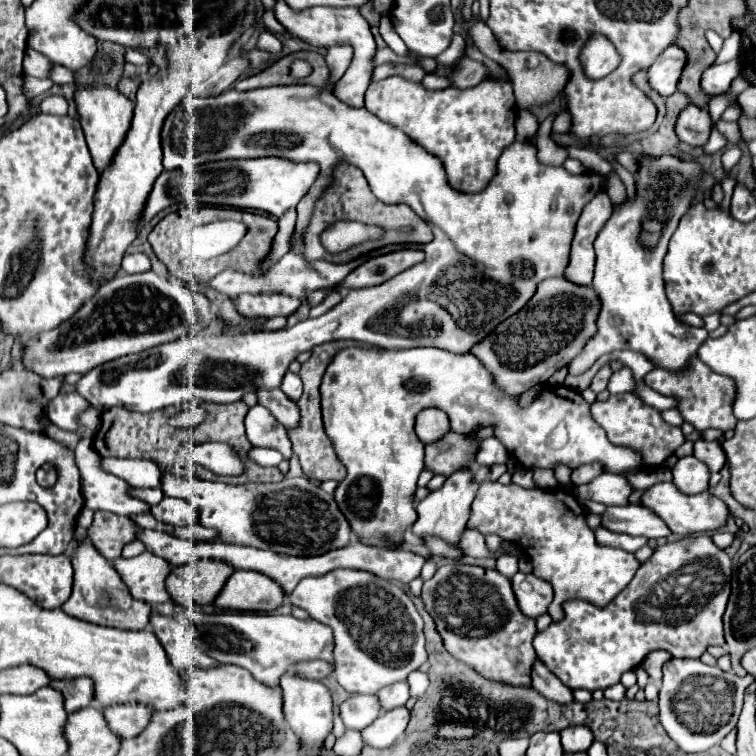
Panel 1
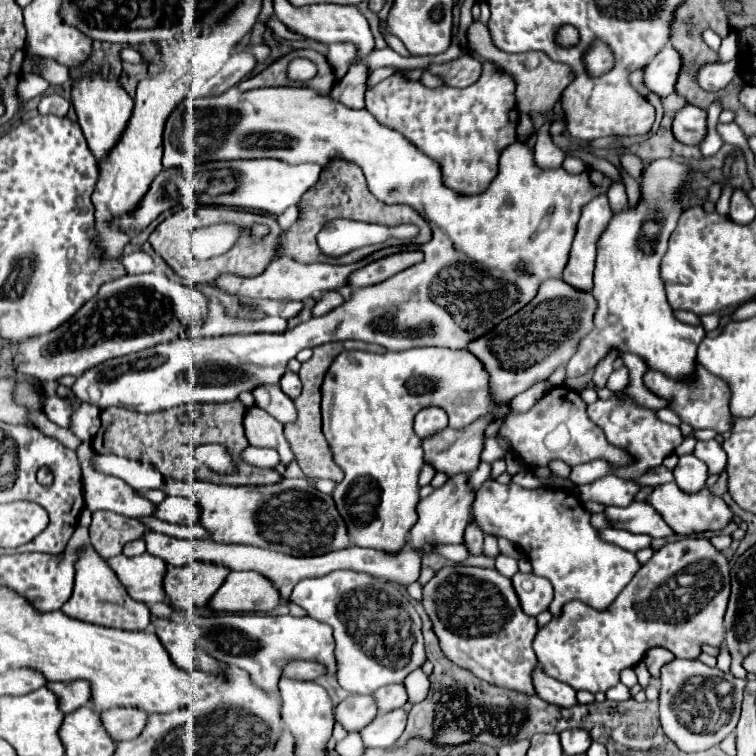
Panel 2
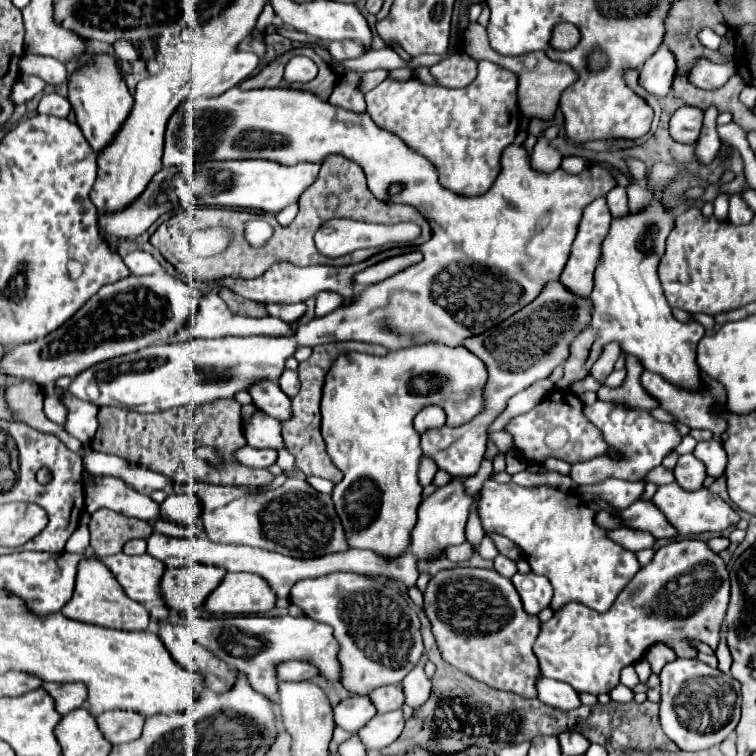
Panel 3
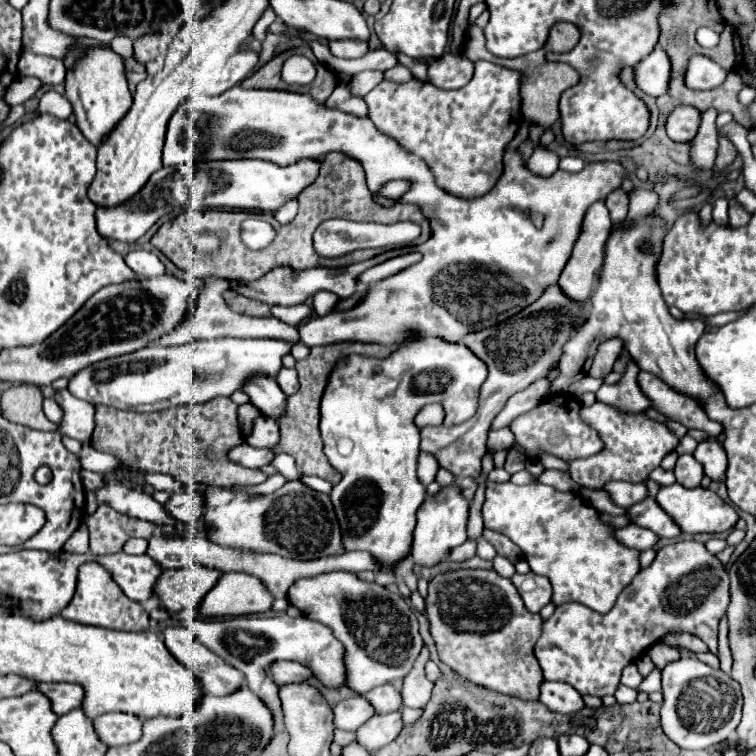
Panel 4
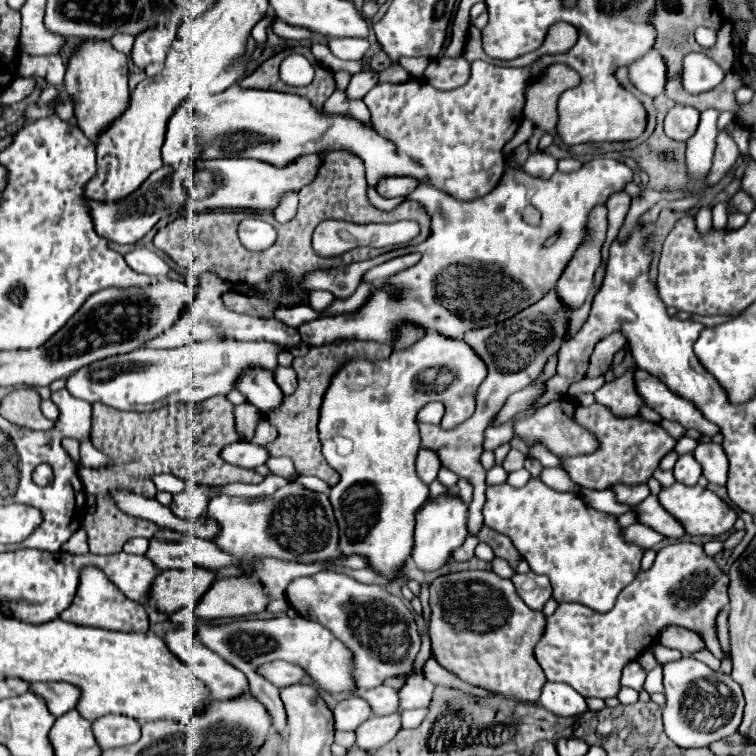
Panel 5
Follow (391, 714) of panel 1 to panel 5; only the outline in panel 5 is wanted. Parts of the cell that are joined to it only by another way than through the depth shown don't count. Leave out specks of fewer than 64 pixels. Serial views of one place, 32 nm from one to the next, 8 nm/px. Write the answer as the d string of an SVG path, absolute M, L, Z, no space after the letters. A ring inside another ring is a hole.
M398 712L388 716L372 716L356 730L356 744L360 744L364 750L378 750L388 744L400 728L402 726Z

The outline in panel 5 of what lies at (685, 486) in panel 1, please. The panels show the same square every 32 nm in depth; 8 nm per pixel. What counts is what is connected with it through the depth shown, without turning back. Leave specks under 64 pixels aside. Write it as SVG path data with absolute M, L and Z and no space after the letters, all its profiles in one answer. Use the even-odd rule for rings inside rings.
M684 454L678 458L678 462L674 466L676 482L686 484L686 486L696 486L700 476L702 476L702 466L696 462L696 458L692 454Z

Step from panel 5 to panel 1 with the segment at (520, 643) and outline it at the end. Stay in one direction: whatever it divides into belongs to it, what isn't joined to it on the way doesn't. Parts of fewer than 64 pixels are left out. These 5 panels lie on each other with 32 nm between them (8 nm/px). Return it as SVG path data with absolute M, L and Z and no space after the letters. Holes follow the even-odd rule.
M448 562L442 564L438 572L424 582L422 600L428 614L436 620L436 628L452 656L458 656L458 660L476 666L480 674L492 680L504 680L508 684L530 684L530 672L536 658L532 648L532 640L536 636L536 622L532 618L526 618L516 606L512 586L506 576L502 576L498 570L484 570L482 566Z

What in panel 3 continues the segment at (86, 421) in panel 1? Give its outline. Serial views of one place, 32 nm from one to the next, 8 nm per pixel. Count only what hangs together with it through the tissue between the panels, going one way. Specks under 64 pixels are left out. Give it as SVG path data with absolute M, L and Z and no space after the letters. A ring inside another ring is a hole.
M70 392L60 396L60 400L64 400L64 404L68 404L66 430L74 438L78 438L82 442L92 440L94 432L98 430L98 418L96 418L98 416L98 408L94 404L84 402L84 400L76 400L76 396L72 396ZM78 404L80 404L80 408L78 408Z

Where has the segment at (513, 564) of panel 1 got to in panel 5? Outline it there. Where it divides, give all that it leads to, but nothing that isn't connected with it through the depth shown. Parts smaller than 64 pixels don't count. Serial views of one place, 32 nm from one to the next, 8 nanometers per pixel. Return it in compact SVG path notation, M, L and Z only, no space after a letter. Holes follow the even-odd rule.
M494 558L494 560L492 560L492 570L494 570L498 576L502 576L502 578L510 578L510 576L514 574L512 566L510 566L504 558Z

